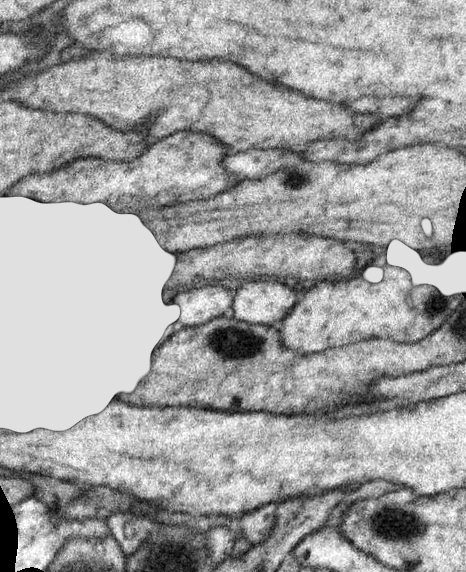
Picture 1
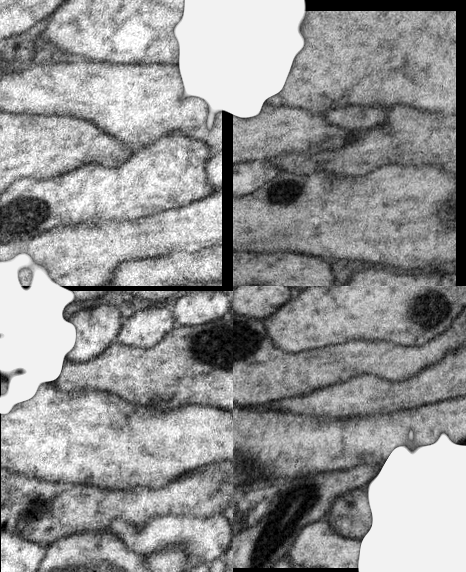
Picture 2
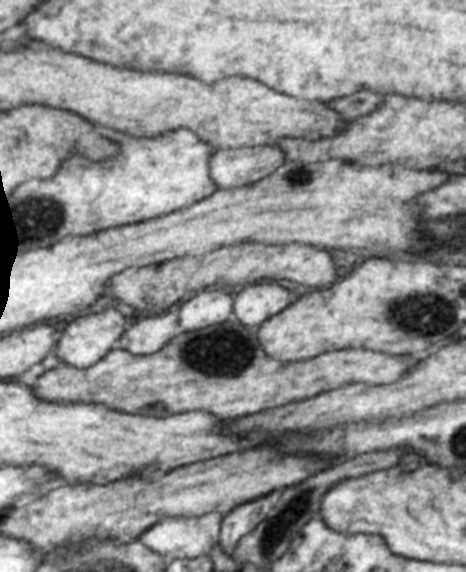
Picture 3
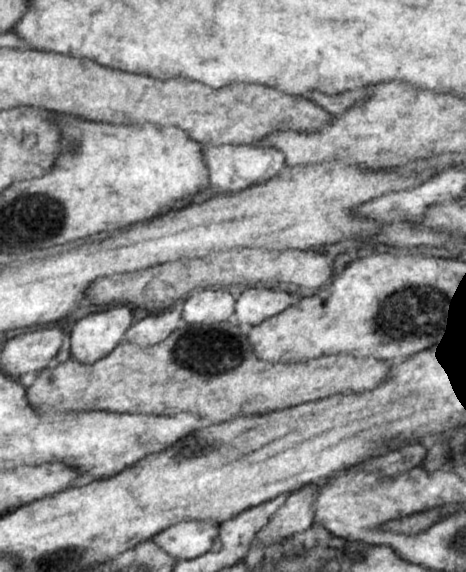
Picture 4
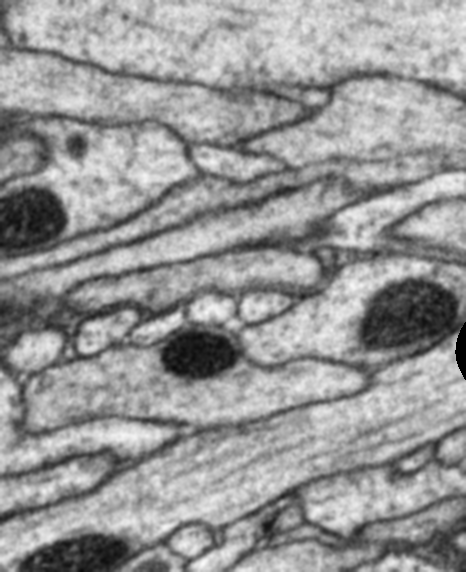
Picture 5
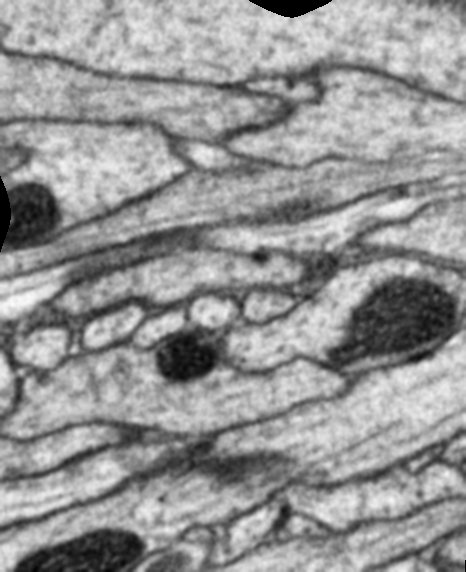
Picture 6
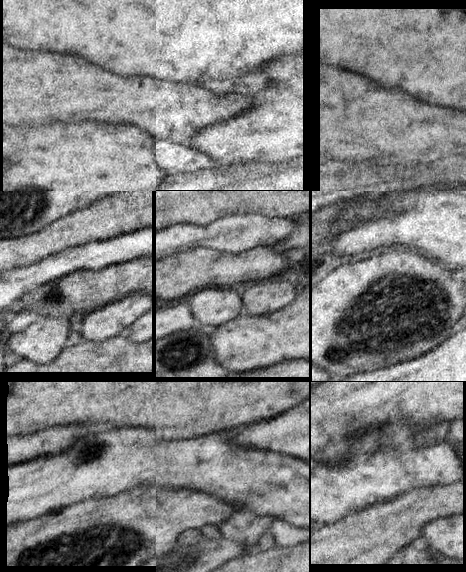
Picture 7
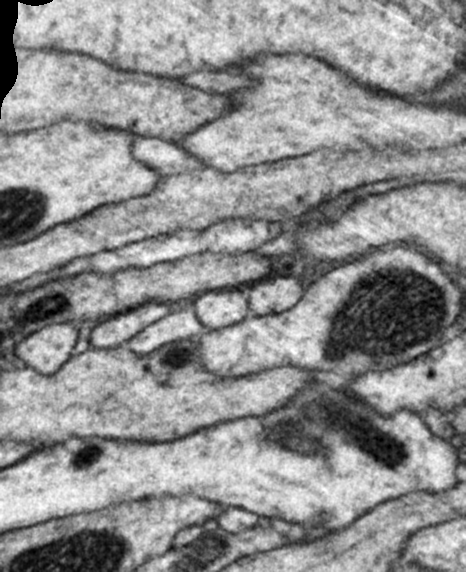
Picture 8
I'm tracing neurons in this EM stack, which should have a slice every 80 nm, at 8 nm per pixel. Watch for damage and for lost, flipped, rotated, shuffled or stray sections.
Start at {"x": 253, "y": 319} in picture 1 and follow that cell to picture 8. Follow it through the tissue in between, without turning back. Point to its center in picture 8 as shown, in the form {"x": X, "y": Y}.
{"x": 278, "y": 294}

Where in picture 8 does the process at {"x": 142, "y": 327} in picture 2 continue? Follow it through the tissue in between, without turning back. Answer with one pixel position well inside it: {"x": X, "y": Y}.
{"x": 178, "y": 326}

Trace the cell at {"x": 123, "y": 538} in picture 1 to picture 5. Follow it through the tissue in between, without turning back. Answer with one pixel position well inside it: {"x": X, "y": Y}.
{"x": 192, "y": 541}

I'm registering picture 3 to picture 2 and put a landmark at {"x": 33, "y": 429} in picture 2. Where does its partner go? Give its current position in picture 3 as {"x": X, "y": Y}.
{"x": 30, "y": 431}

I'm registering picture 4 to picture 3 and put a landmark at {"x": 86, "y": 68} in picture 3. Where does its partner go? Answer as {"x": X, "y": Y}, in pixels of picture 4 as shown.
{"x": 91, "y": 68}

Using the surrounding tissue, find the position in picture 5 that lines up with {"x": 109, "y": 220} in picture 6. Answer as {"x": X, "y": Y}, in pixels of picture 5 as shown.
{"x": 109, "y": 224}

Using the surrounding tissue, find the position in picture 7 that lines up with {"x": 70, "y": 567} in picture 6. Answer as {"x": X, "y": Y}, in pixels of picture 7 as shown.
{"x": 74, "y": 558}

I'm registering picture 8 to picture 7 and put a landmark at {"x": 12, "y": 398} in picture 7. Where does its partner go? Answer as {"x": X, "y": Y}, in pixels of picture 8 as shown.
{"x": 5, "y": 405}

